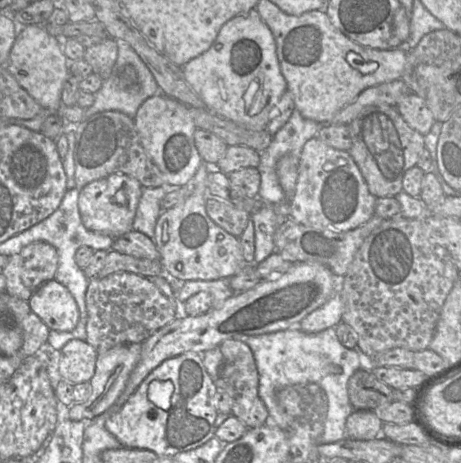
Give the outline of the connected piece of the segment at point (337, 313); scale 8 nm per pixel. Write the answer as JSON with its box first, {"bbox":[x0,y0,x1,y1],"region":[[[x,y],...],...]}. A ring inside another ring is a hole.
{"bbox":[297,292,343,334],"region":[[[336,292],[324,305],[308,314],[297,326],[309,334],[319,333],[342,322],[343,301]]]}

